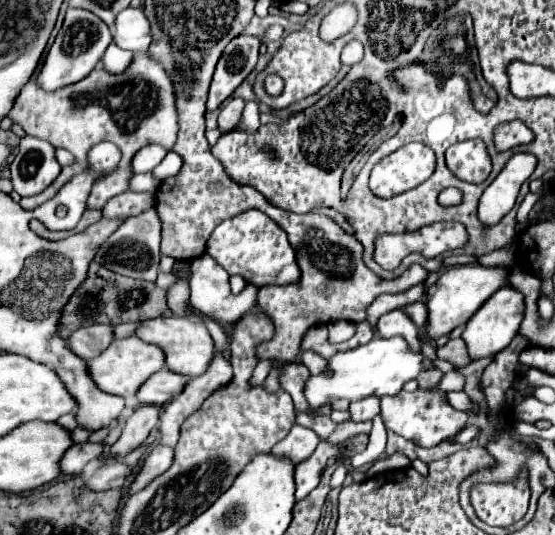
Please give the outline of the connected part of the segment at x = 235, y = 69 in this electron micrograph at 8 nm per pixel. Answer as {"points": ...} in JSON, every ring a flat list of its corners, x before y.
{"points":[[238,35,226,45,226,51,222,53,216,65,216,73,212,77,206,103,208,113,216,111,220,103,228,99,234,93,234,89,246,79,246,75,254,69,258,61,258,49,260,39,252,35]]}

